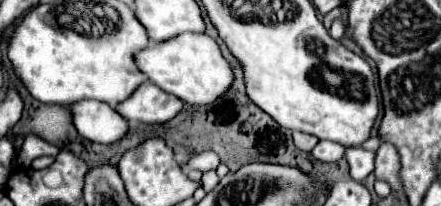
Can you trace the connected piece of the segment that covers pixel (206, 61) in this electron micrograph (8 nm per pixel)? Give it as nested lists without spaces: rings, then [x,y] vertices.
[[[180,34],[180,38],[172,38],[170,42],[152,44],[138,52],[138,66],[150,82],[176,94],[186,104],[214,104],[234,84],[232,64],[222,56],[220,44],[206,34]]]

